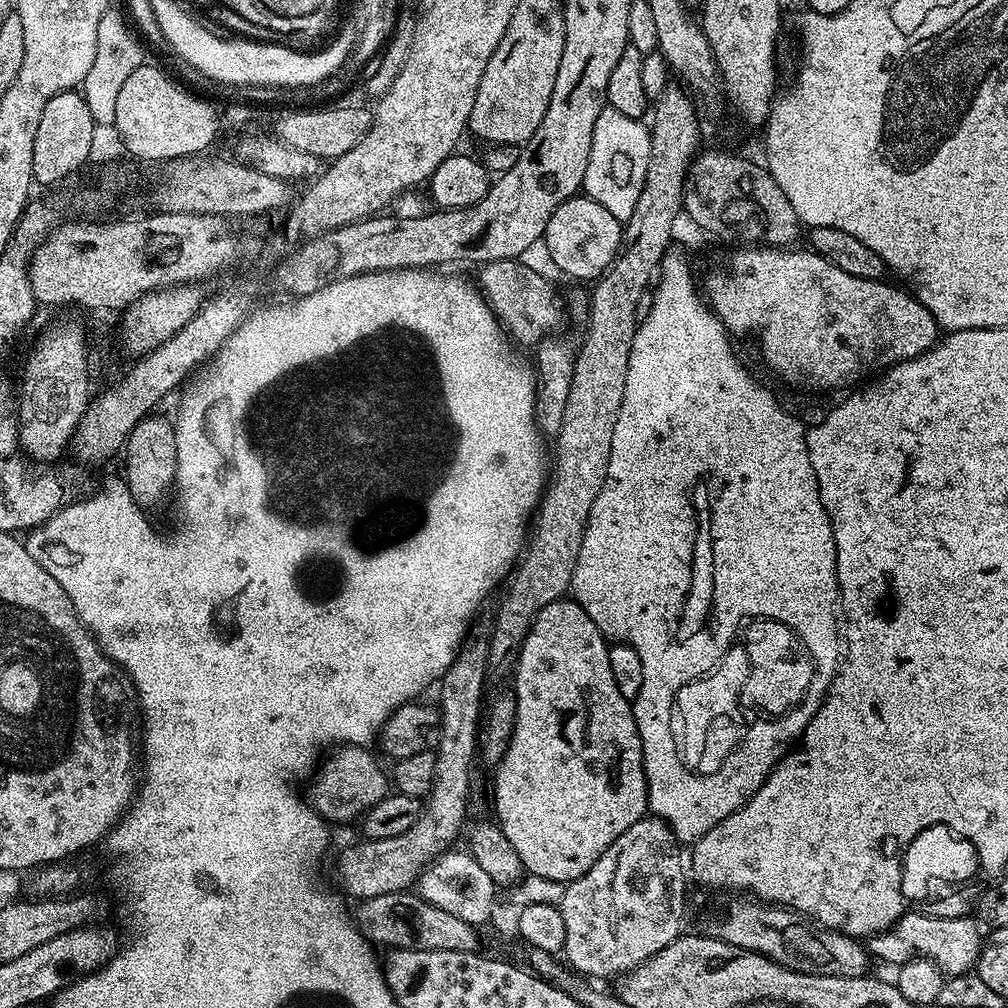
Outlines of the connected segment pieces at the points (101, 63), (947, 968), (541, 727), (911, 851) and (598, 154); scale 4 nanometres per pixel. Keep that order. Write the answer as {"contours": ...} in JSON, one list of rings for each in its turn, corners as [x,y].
{"contours":[[[[109,10],[102,14],[102,22],[98,22],[98,46],[94,50],[94,66],[90,66],[90,74],[86,74],[82,85],[82,95],[86,106],[90,106],[92,121],[101,129],[111,129],[115,125],[114,106],[118,106],[118,93],[122,91],[126,78],[130,78],[130,74],[134,74],[134,70],[138,70],[146,60],[145,45],[141,37],[134,31],[125,13],[116,11]]],[[[905,911],[904,915],[884,932],[871,937],[866,947],[873,957],[899,966],[917,958],[934,962],[945,977],[960,976],[975,969],[982,943],[981,925],[968,916],[923,916],[920,912]]],[[[575,599],[555,600],[550,602],[550,606],[546,606],[540,611],[526,634],[520,657],[514,665],[516,725],[506,754],[494,768],[494,772],[496,772],[496,812],[500,815],[498,823],[502,831],[505,832],[506,838],[510,840],[511,845],[518,852],[525,873],[529,876],[553,879],[554,882],[565,886],[582,878],[582,874],[586,874],[586,870],[590,870],[598,862],[603,852],[630,826],[644,818],[649,811],[648,780],[644,776],[642,742],[638,734],[636,719],[632,713],[631,703],[626,698],[622,698],[622,694],[618,690],[618,682],[614,682],[614,673],[610,670],[609,647],[609,641],[598,630],[598,626],[594,626],[590,614],[586,614],[586,610],[582,610],[582,606],[577,604]]],[[[935,824],[912,839],[904,852],[900,891],[907,901],[934,902],[950,897],[961,889],[975,872],[981,871],[980,859],[969,840],[956,835],[949,825]]],[[[605,106],[602,114],[598,114],[598,122],[594,122],[583,195],[606,206],[606,210],[615,216],[627,218],[634,214],[634,202],[638,202],[638,194],[642,194],[646,178],[651,141],[652,133],[643,119],[626,118],[626,114],[618,114],[618,110]]]]}

